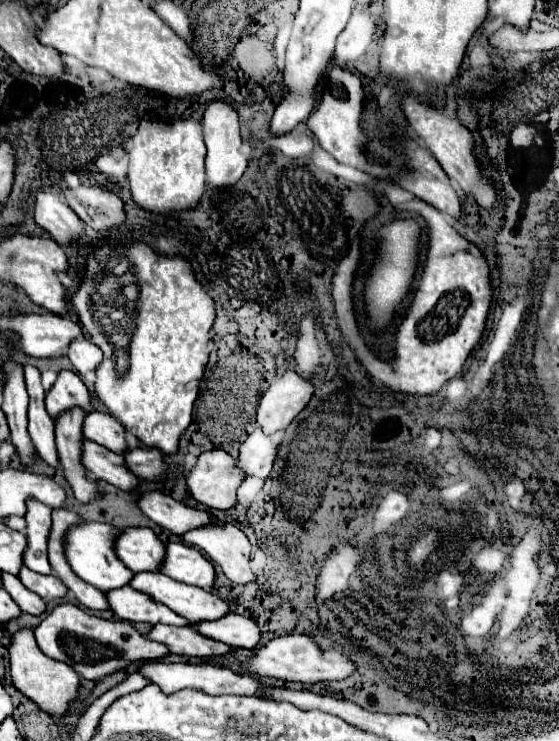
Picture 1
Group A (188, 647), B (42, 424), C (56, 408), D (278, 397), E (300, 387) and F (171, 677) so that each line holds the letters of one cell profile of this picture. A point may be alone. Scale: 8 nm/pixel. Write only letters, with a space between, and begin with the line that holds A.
A
B
C
D E
F

